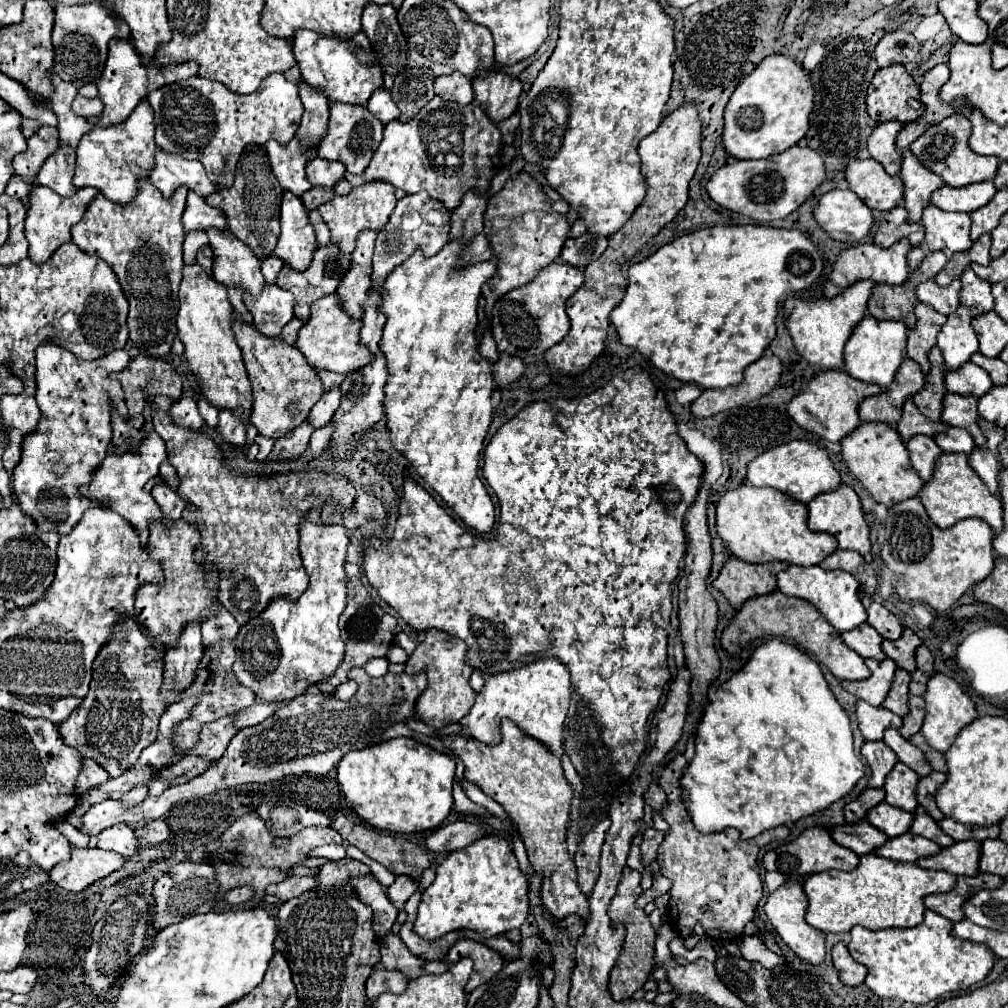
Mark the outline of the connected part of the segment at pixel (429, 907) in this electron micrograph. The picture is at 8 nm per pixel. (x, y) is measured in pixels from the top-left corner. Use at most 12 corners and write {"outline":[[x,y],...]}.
{"outline":[[510,842],[450,852],[414,932],[522,926],[530,904]]}

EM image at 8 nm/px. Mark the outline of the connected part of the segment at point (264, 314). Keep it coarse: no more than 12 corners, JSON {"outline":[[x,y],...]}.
{"outline":[[266,284],[258,298],[244,294],[256,326],[280,334],[294,318],[294,296]]}

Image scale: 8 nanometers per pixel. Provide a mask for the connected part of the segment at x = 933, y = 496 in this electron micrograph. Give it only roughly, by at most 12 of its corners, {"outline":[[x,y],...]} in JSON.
{"outline":[[942,454],[920,500],[942,530],[974,516],[1002,532],[1002,502],[966,454]]}

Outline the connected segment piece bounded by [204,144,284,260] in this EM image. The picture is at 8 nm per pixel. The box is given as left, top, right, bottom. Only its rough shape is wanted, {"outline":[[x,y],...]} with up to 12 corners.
{"outline":[[246,146],[230,188],[204,198],[260,260],[280,234],[284,190],[264,146]]}

